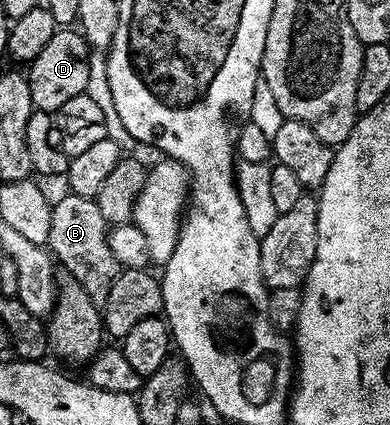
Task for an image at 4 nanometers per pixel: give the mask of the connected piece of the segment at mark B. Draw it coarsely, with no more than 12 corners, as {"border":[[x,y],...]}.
{"border":[[93,197],[52,205],[47,247],[101,306],[122,271]]}

